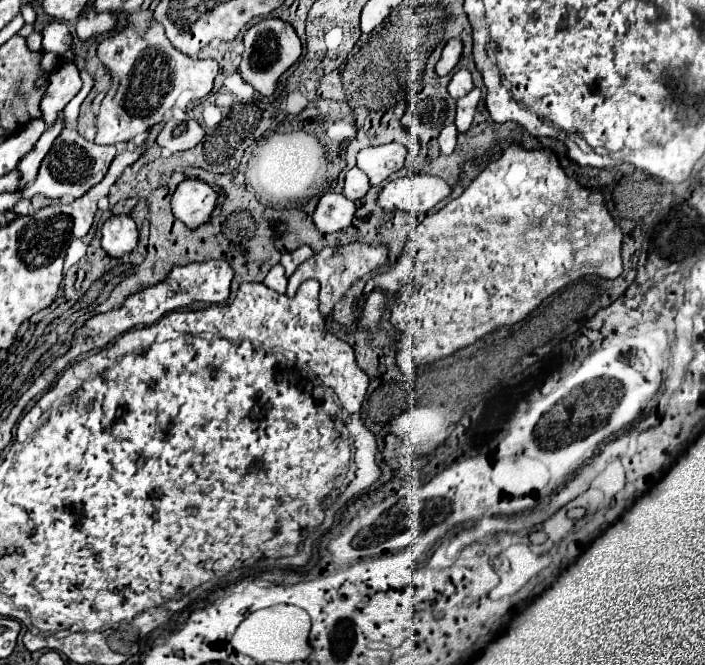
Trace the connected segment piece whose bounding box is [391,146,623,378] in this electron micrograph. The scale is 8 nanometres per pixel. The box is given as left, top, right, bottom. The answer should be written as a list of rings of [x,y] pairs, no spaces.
[[[511,146],[497,162],[489,164],[457,200],[451,200],[443,210],[429,214],[415,228],[407,244],[407,252],[415,258],[417,267],[413,265],[414,271],[405,270],[405,288],[411,284],[419,286],[413,286],[411,292],[405,294],[409,298],[406,303],[405,300],[397,300],[391,304],[391,322],[405,338],[405,342],[399,344],[401,370],[409,378],[415,378],[418,368],[442,359],[457,348],[473,344],[495,326],[515,324],[525,318],[551,292],[579,276],[599,274],[603,278],[617,278],[623,272],[621,240],[621,228],[603,206],[601,194],[593,192],[589,196],[589,192],[573,178],[565,176],[557,158],[549,150],[523,150],[519,146]]]

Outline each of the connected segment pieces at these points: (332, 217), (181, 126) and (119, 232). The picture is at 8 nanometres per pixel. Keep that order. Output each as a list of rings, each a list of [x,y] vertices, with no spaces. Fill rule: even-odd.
[[[329,192],[321,196],[317,210],[313,214],[313,224],[319,232],[331,234],[347,228],[355,216],[355,204],[347,200],[343,194]]]
[[[175,110],[173,118],[169,118],[159,132],[157,144],[167,152],[181,152],[197,146],[203,136],[205,130],[195,120],[187,118],[183,110]]]
[[[129,214],[111,216],[103,224],[101,234],[103,234],[101,246],[113,258],[121,258],[121,256],[133,252],[137,246],[137,238],[139,238],[135,220]]]

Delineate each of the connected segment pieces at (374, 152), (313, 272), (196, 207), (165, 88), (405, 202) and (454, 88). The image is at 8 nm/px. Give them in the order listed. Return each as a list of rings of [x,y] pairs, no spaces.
[[[383,144],[373,148],[363,148],[357,154],[357,166],[369,176],[371,186],[381,184],[393,172],[401,170],[405,162],[405,148],[401,144]]]
[[[351,242],[345,246],[335,246],[335,248],[323,248],[321,252],[317,252],[315,256],[311,256],[309,260],[305,260],[289,278],[289,286],[287,286],[287,296],[295,296],[297,288],[301,286],[301,282],[313,278],[319,280],[321,284],[321,294],[319,294],[319,302],[321,302],[321,314],[327,318],[333,314],[333,308],[337,302],[343,300],[343,294],[349,290],[349,286],[353,282],[357,282],[359,278],[371,274],[373,270],[381,268],[381,266],[389,266],[389,248],[387,244],[365,244],[365,242]]]
[[[185,178],[171,196],[171,208],[177,220],[197,228],[209,220],[217,202],[217,192],[201,178]]]
[[[139,10],[135,14],[129,14],[127,26],[121,32],[113,32],[109,38],[99,42],[97,58],[103,62],[103,66],[109,70],[111,78],[115,80],[109,94],[101,102],[101,112],[97,116],[95,144],[117,144],[123,140],[131,140],[137,134],[145,134],[151,126],[163,122],[165,112],[173,108],[181,92],[189,92],[191,100],[199,100],[207,96],[219,72],[219,66],[215,60],[193,60],[191,56],[185,56],[183,52],[179,52],[171,44],[171,40],[165,36],[165,28],[153,18],[153,10]]]
[[[413,174],[389,182],[379,194],[379,204],[385,210],[407,210],[413,214],[429,212],[435,204],[451,194],[451,184],[433,174]]]
[[[461,68],[461,70],[457,70],[457,72],[453,74],[447,90],[449,90],[449,94],[457,100],[457,98],[463,98],[465,94],[469,94],[473,88],[475,88],[475,86],[473,86],[473,80],[471,80],[471,72],[465,70],[465,68]]]

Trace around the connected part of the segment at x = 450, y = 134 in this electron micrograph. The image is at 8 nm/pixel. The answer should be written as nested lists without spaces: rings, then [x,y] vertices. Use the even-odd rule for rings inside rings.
[[[449,124],[439,134],[441,154],[451,154],[455,150],[455,144],[457,144],[457,128],[455,128],[455,124]]]

